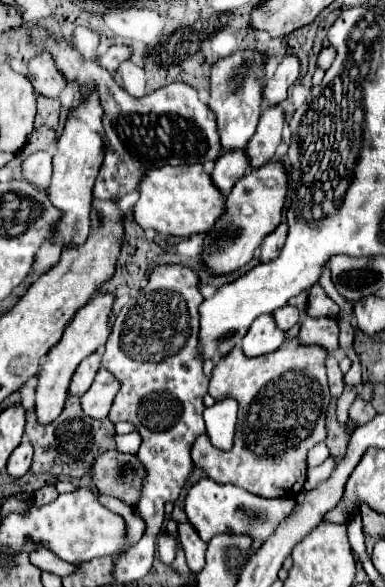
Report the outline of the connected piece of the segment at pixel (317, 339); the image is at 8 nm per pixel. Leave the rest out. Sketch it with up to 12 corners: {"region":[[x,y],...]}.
{"region":[[308,291],[289,301],[300,311],[298,343],[338,349],[338,319],[310,317]]}

